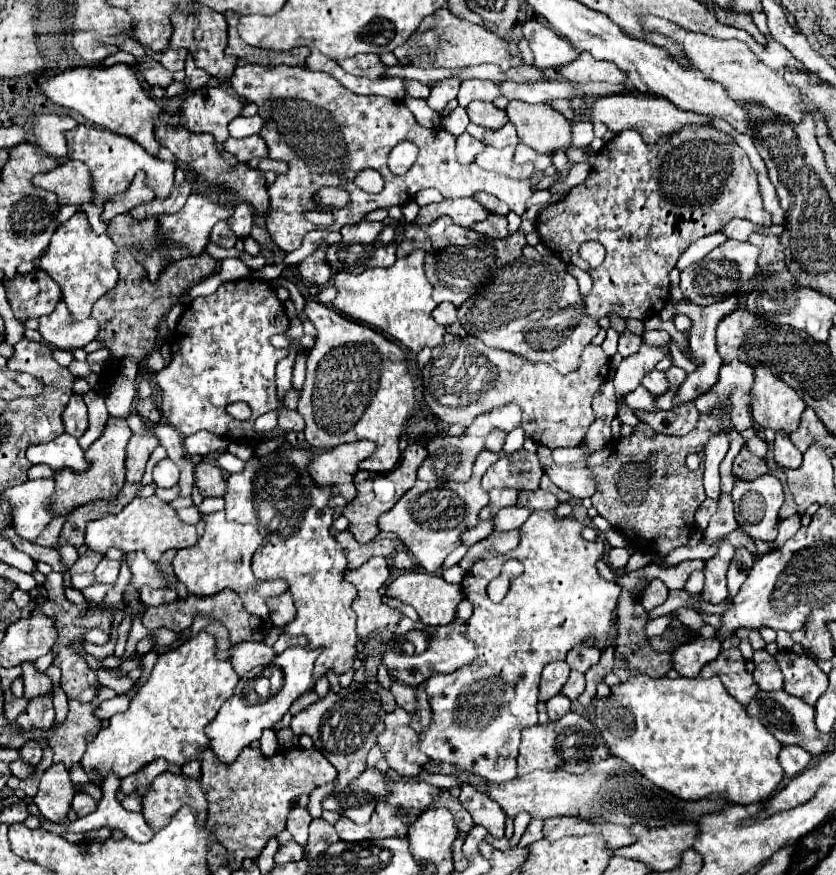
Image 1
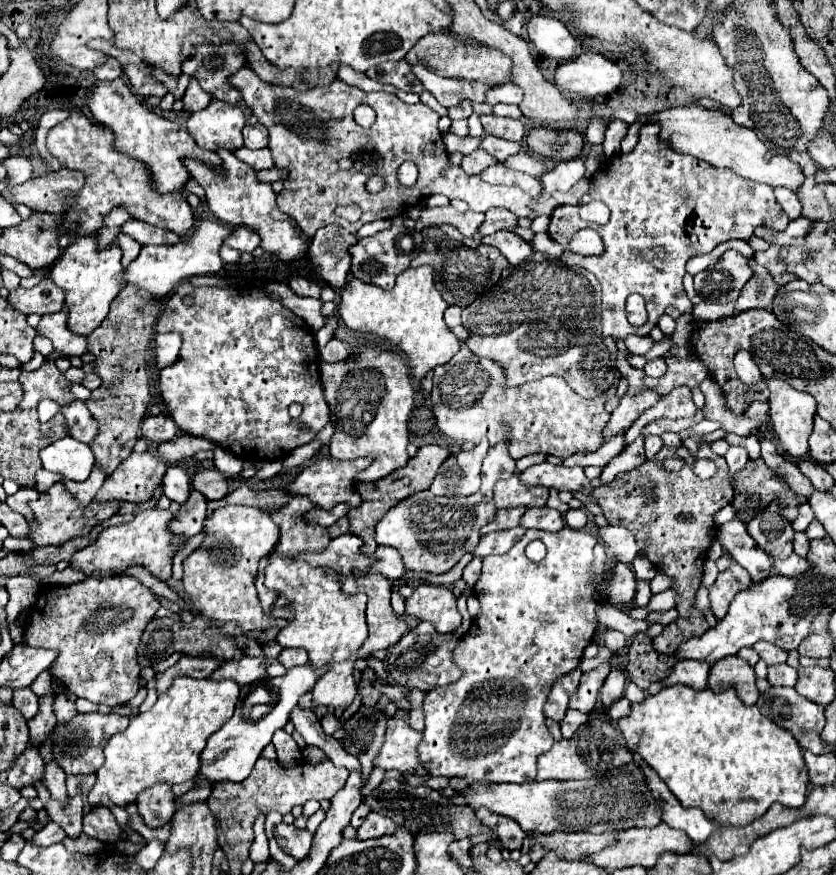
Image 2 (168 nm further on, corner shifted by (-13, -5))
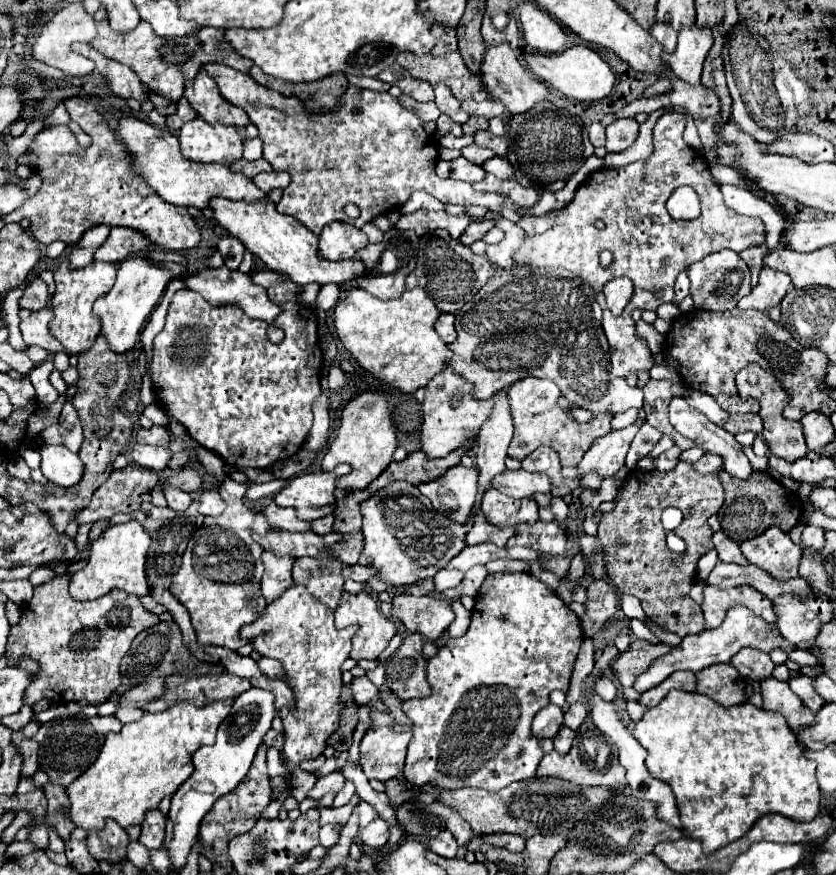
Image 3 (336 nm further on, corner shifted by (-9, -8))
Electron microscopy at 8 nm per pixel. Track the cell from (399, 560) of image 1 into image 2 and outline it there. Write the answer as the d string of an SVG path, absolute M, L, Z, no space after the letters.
M379 546L377 554L375 554L377 562L369 568L369 572L379 572L385 574L391 580L399 580L407 570L405 564L401 562L401 556L397 550L393 550L391 546Z

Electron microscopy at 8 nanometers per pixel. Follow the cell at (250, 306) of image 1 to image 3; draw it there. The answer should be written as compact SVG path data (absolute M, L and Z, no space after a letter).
M279 281L273 287L267 289L267 293L271 301L277 301L277 305L281 305L281 313L275 319L275 325L281 327L285 331L285 339L275 345L267 339L265 331L267 331L267 323L261 319L251 319L247 317L239 307L211 307L203 297L199 297L199 293L191 291L191 289L181 289L175 293L171 305L169 305L169 313L167 313L167 321L163 331L153 339L153 355L151 355L151 381L153 381L153 389L155 389L155 399L157 405L161 405L165 409L165 413L169 413L175 421L179 421L187 433L203 447L215 451L227 465L235 465L241 469L269 469L279 461L285 461L289 457L293 457L305 443L311 423L313 423L313 411L311 411L311 403L313 399L321 393L321 367L323 367L323 351L319 347L319 333L317 333L317 313L311 307L305 307L297 301L299 293L303 291L301 285L295 285L291 281Z

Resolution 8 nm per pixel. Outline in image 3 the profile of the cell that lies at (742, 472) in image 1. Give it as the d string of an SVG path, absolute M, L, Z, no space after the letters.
M753 473L751 479L753 479L753 483L741 483L731 477L721 477L721 481L725 485L725 495L733 495L733 497L725 497L725 505L717 513L723 533L729 535L737 543L753 539L773 525L783 529L785 533L789 533L799 523L797 521L797 501L801 507L803 505L801 497L797 497L797 493L793 493L787 487L783 487L781 483L777 483L769 473Z

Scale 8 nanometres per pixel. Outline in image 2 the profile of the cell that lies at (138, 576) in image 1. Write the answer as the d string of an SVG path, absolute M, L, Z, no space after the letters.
M107 576L103 580L85 580L71 586L51 586L39 592L37 602L29 610L25 640L29 646L59 650L59 658L53 662L51 674L59 678L75 696L107 706L127 704L139 690L139 664L135 660L135 650L147 622L155 616L159 606L159 596L133 576Z

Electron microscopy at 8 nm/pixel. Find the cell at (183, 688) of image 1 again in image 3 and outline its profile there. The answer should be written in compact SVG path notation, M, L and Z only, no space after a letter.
M233 699L211 703L205 705L203 709L195 707L191 701L173 703L173 707L169 707L163 713L143 715L139 721L123 725L119 733L109 733L97 761L65 789L69 797L69 811L65 817L85 831L103 829L107 819L115 819L117 823L121 823L123 829L127 829L129 825L141 825L147 811L157 809L163 797L173 795L179 789L179 785L189 779L189 775L193 773L193 761L191 761L193 753L203 745L213 745L215 733L221 721L227 717L231 705Z

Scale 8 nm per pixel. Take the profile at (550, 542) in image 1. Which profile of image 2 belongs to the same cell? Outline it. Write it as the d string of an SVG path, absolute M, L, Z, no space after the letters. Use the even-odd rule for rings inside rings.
M565 526L565 530L559 530L557 534L549 534L547 530L527 530L527 534L523 534L523 538L519 542L515 542L515 546L505 552L505 554L497 554L497 556L485 556L483 558L483 570L481 570L481 578L477 580L473 592L479 598L481 604L481 614L475 618L475 624L471 624L469 632L461 636L453 660L457 662L457 666L463 670L463 676L445 686L445 688L437 688L437 690L429 690L423 702L423 710L425 710L425 730L423 730L423 740L419 744L419 760L421 764L429 770L431 776L447 776L447 778L465 778L467 782L533 782L535 774L537 774L537 758L539 754L547 752L553 746L553 736L549 732L549 728L545 726L545 714L543 714L543 706L547 702L551 684L565 672L571 672L573 668L579 666L583 650L593 642L593 632L597 630L597 616L595 616L595 608L597 604L603 602L601 598L601 586L605 582L609 582L611 574L613 574L613 566L615 560L611 556L607 556L605 560L605 572L603 572L603 580L595 582L595 562L593 562L593 546L597 544L597 534L589 532L585 528L581 530L573 530L569 526ZM531 540L541 540L547 546L547 556L541 562L531 562L525 556L525 546Z

